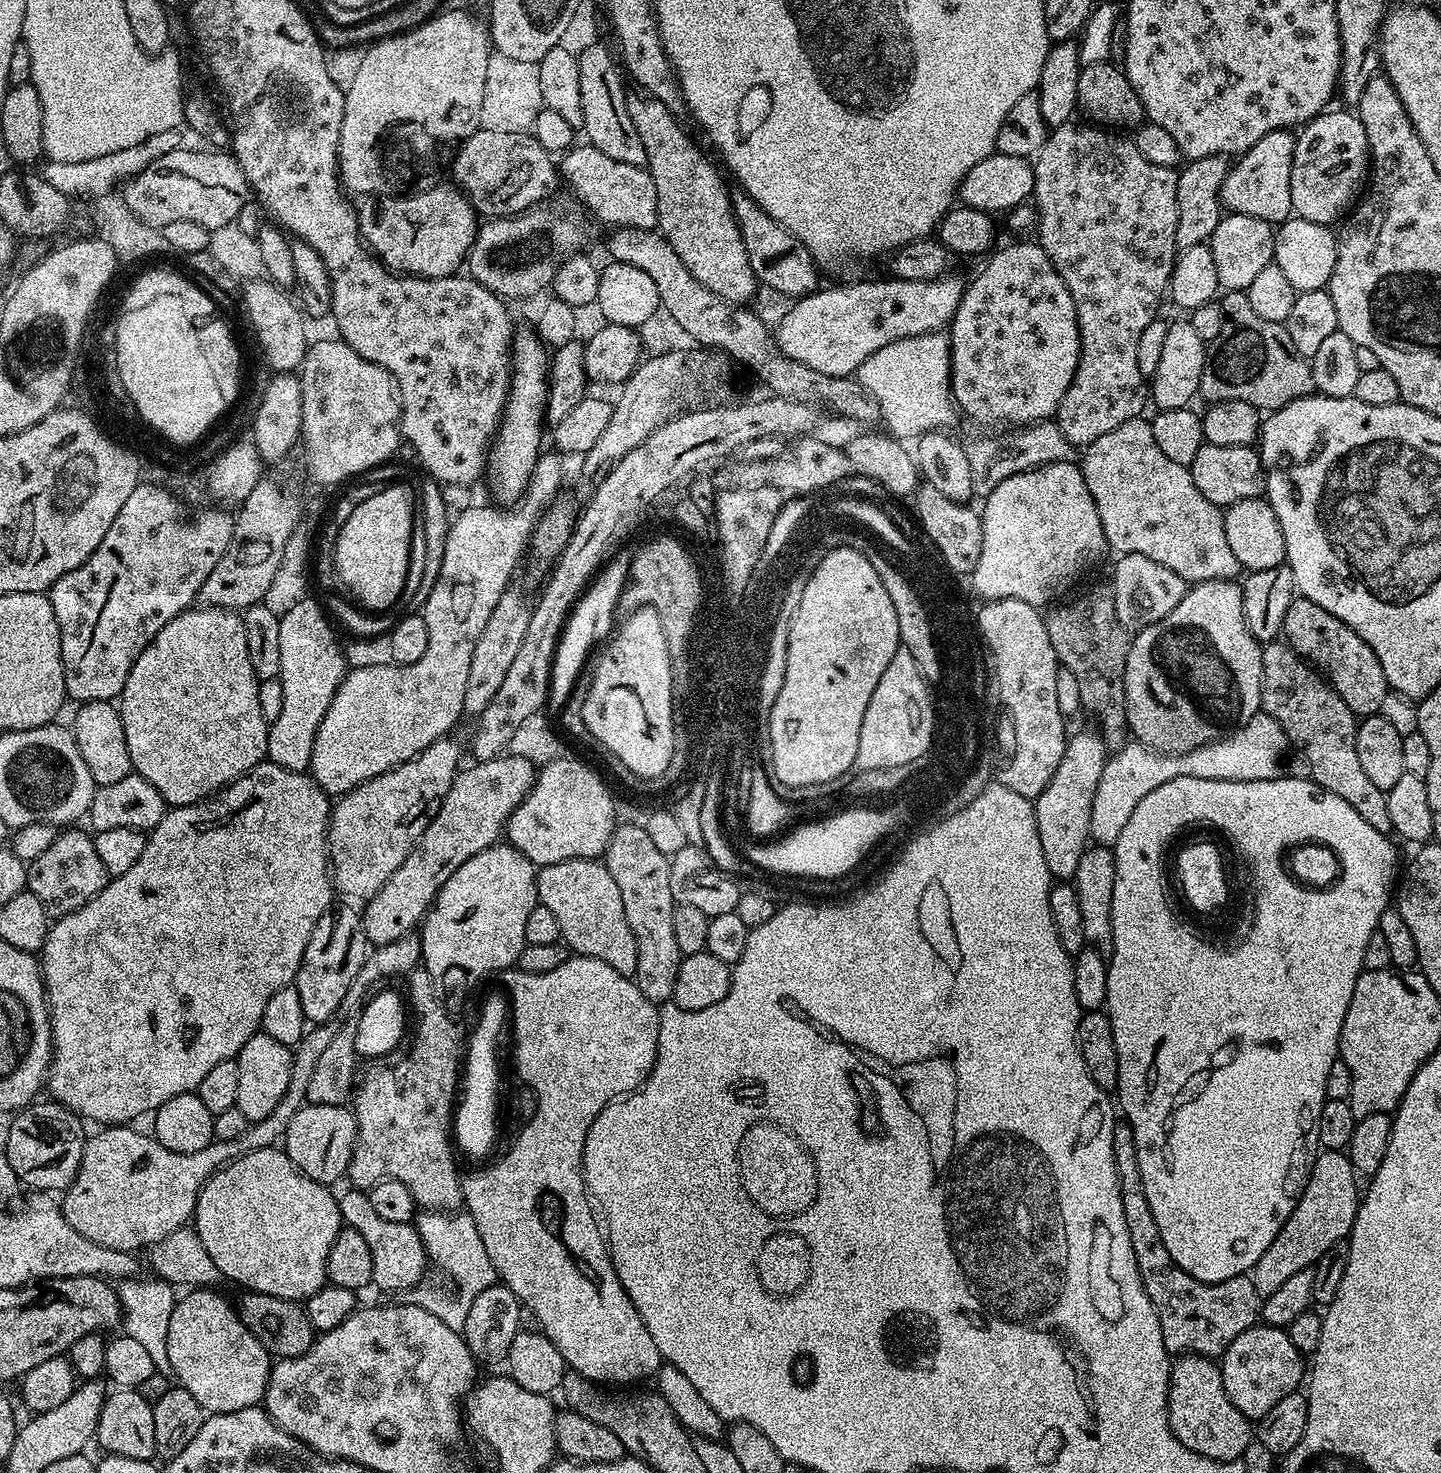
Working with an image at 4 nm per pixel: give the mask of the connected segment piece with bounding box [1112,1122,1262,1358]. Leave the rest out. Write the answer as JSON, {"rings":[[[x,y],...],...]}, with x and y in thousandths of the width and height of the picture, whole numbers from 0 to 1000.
{"rings":[[[781,762],[775,762],[774,766],[772,767],[772,780],[774,787],[774,800],[777,805],[779,821],[781,824],[781,835],[784,835],[784,846],[787,846],[787,854],[790,859],[790,865],[793,868],[793,873],[805,895],[809,916],[812,919],[829,919],[839,922],[849,921],[854,911],[856,911],[856,908],[859,908],[859,906],[862,906],[872,898],[876,881],[873,878],[873,876],[870,876],[868,866],[857,866],[851,870],[838,872],[836,869],[832,869],[825,864],[820,863],[813,855],[813,852],[809,849],[809,846],[806,843],[806,838],[804,838],[801,824],[798,824],[798,819],[794,812],[791,792],[788,788],[787,770],[786,765]]]}

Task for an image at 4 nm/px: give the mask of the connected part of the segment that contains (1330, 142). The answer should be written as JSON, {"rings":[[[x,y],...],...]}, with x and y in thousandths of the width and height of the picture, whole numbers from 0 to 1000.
{"rings":[[[924,75],[917,76],[903,88],[896,111],[897,145],[904,149],[922,153],[938,142],[944,122],[946,119],[947,122],[951,111],[949,94],[943,78]]]}

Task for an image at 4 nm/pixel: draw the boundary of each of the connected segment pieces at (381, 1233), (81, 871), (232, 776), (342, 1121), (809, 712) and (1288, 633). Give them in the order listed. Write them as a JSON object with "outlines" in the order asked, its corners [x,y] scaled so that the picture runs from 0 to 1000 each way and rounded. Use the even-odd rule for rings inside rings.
{"outlines":[[[[237,809],[235,812],[236,827],[241,833],[248,835],[248,838],[254,840],[254,846],[257,846],[257,854],[260,854],[258,872],[266,877],[272,877],[274,874],[288,874],[296,864],[294,847],[288,833],[285,830],[268,830],[268,827],[262,827],[262,824],[260,824],[260,819],[257,819],[255,809],[241,809]]],[[[50,563],[42,564],[37,574],[19,587],[19,605],[23,606],[26,612],[29,612],[33,619],[39,623],[49,621],[62,612],[74,601],[76,597],[74,588],[71,588],[71,582],[68,582],[68,577],[65,577],[64,568],[62,566],[47,564]]],[[[134,411],[126,417],[124,417],[118,422],[115,422],[115,425],[112,425],[112,428],[110,428],[108,432],[101,439],[101,441],[99,441],[99,444],[96,444],[96,447],[87,460],[87,466],[83,469],[82,473],[82,483],[87,498],[87,509],[90,509],[92,525],[101,528],[101,531],[104,531],[104,534],[107,534],[107,536],[110,536],[110,539],[112,539],[115,547],[124,547],[144,543],[160,532],[162,530],[165,530],[167,527],[174,524],[178,519],[184,515],[186,510],[187,492],[182,487],[182,479],[179,479],[180,465],[180,462],[178,462],[176,455],[173,452],[173,447],[171,441],[169,420],[166,415],[160,413]]],[[[215,749],[201,759],[196,772],[196,781],[204,789],[210,797],[218,802],[232,804],[232,801],[239,801],[241,797],[243,786],[247,777],[247,756],[244,752],[238,749]]],[[[591,372],[575,373],[554,405],[552,417],[547,425],[545,460],[534,485],[534,502],[539,507],[541,530],[547,530],[547,532],[564,532],[569,530],[575,534],[577,530],[585,528],[594,516],[602,474],[607,471],[607,466],[609,466],[618,447],[626,439],[623,417],[620,417],[620,409],[618,409],[618,403],[615,403],[615,398],[612,398],[607,384]]],[[[900,406],[895,409],[895,414],[892,414],[890,432],[895,440],[897,440],[924,464],[929,474],[937,479],[941,487],[958,484],[959,477],[965,469],[962,458],[959,458],[959,449],[956,449],[956,444],[954,444],[954,441],[951,441],[951,439],[934,425],[934,422],[926,420],[923,414],[917,414],[917,411],[912,409]]]]}

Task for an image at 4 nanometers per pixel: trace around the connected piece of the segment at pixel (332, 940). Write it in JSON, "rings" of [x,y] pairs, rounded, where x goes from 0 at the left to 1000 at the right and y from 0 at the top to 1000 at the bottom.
{"rings":[[[235,614],[221,623],[221,629],[218,629],[218,634],[215,634],[212,648],[204,666],[207,678],[210,678],[211,692],[217,696],[230,693],[230,689],[239,684],[240,672],[243,672],[243,667],[246,667],[248,659],[251,659],[257,646],[251,620]]]}

